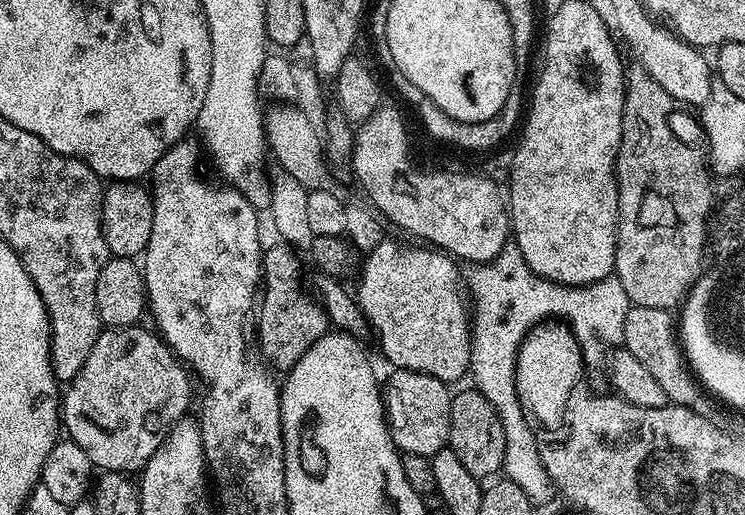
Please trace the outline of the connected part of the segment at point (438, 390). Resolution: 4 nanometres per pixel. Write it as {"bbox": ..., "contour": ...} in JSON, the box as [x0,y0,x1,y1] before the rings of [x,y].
{"bbox":[382,369,453,456],"contour":[[[399,369],[392,372],[388,385],[382,388],[384,415],[388,417],[388,429],[401,453],[433,456],[448,443],[450,434],[450,406],[453,393],[449,385],[426,372]]]}

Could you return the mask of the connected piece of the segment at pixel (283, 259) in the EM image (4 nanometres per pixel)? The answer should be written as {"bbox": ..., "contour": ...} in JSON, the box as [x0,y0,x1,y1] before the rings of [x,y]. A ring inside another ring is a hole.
{"bbox":[258,243,330,370],"contour":[[[275,243],[269,248],[267,245],[262,252],[262,295],[258,300],[260,352],[273,369],[287,370],[296,365],[298,358],[302,358],[318,338],[330,331],[330,321],[324,313],[324,305],[313,299],[310,292],[308,297],[304,289],[297,249],[287,243]]]}

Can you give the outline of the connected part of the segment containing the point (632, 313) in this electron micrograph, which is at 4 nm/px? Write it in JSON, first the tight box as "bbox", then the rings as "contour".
{"bbox":[623,306,726,422],"contour":[[[654,306],[629,307],[626,314],[626,326],[624,327],[623,347],[628,348],[630,354],[634,354],[634,358],[638,358],[638,362],[642,362],[642,366],[646,366],[646,370],[650,370],[650,375],[658,381],[658,386],[662,386],[662,390],[666,390],[668,399],[673,405],[685,407],[713,422],[723,421],[724,411],[726,411],[725,405],[718,402],[716,396],[705,391],[700,380],[693,375],[678,335],[677,317],[675,315],[672,317],[672,315],[673,313],[667,308],[655,308]]]}

